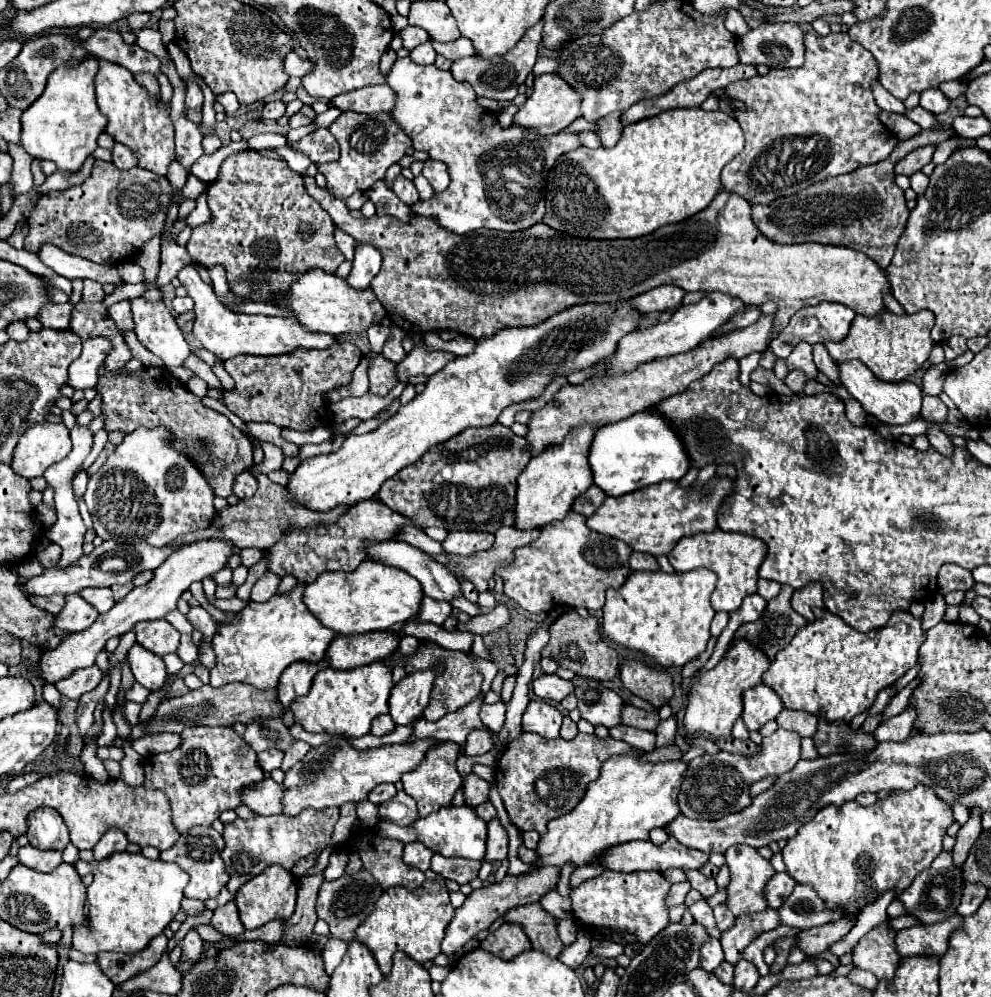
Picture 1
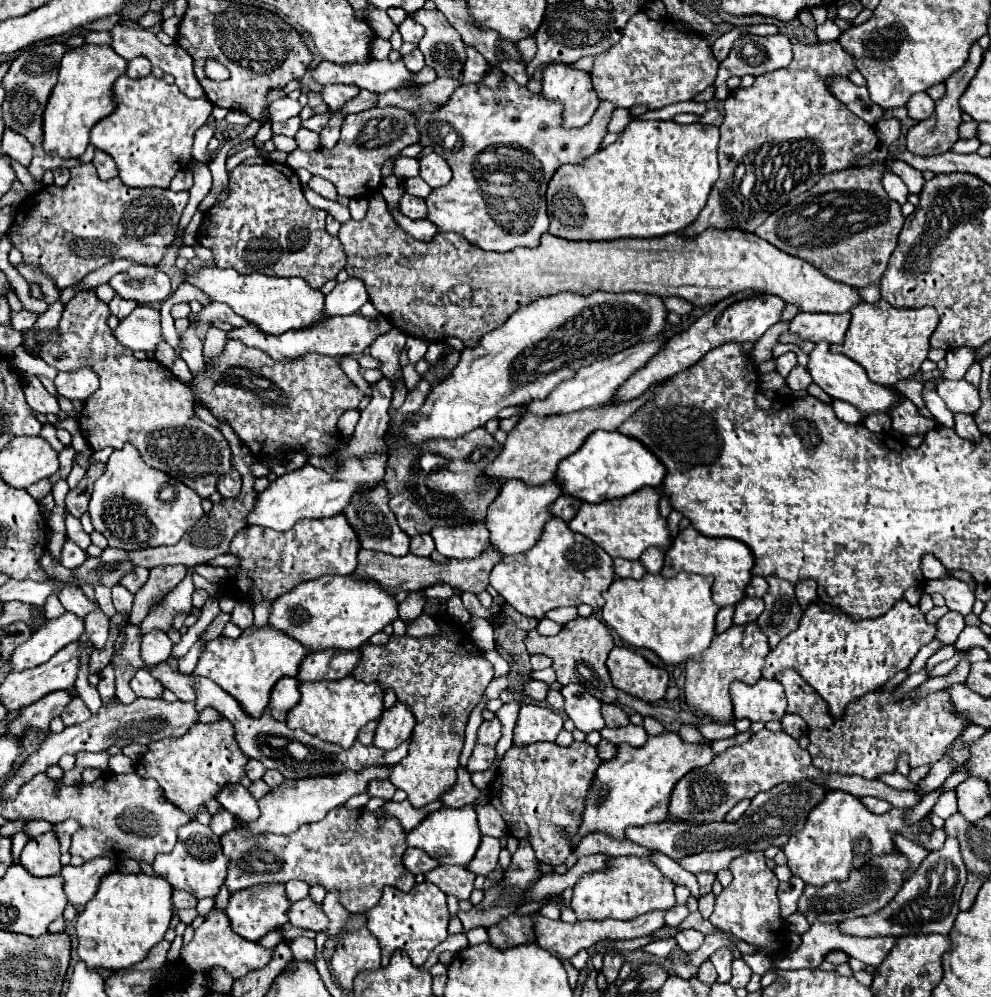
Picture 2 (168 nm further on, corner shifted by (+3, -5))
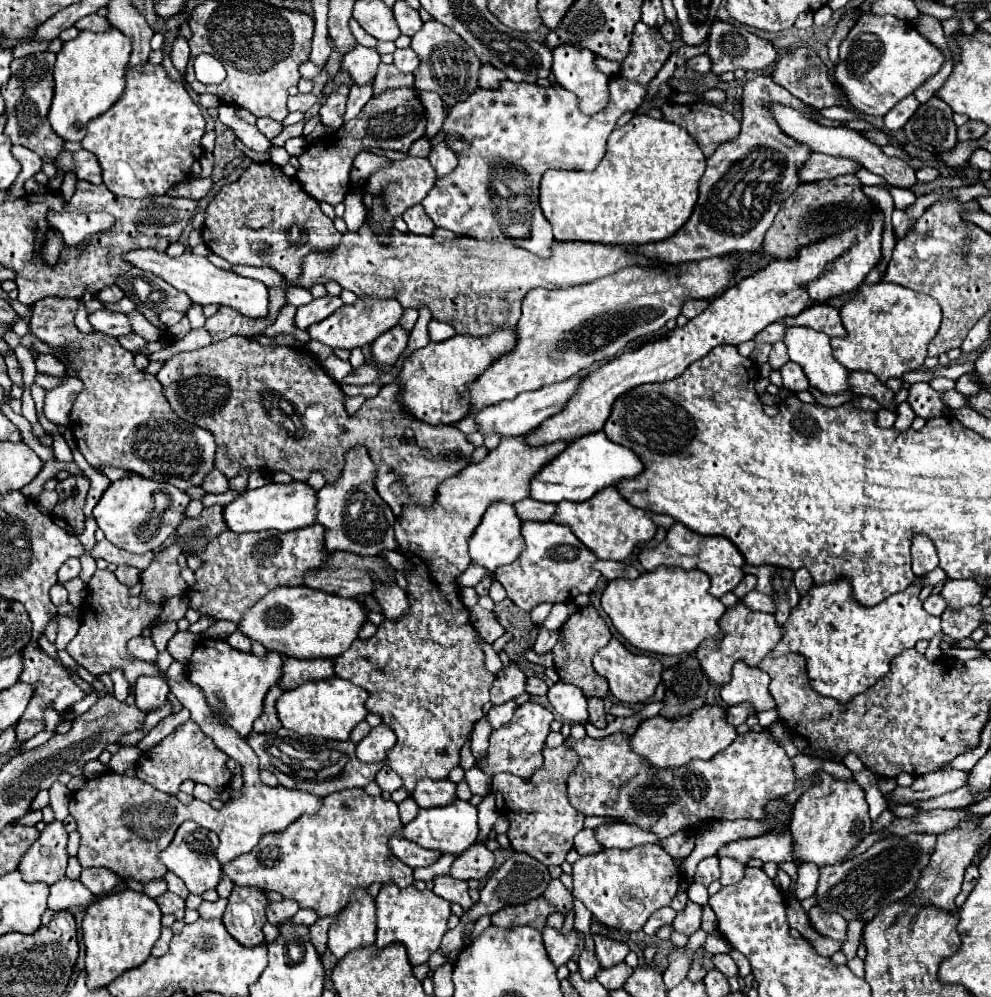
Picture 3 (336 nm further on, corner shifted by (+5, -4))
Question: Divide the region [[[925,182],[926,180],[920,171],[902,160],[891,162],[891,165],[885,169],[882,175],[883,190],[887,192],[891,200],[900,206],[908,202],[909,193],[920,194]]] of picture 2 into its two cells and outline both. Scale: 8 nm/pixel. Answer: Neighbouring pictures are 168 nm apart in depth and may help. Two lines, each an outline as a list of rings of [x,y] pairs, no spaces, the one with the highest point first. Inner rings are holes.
[[[902,160],[891,162],[888,169],[891,169],[893,174],[896,174],[896,176],[899,176],[899,178],[903,180],[910,194],[920,194],[923,185],[926,182],[920,171],[917,171],[916,168],[912,168],[912,166],[909,166],[909,164],[906,164],[906,162],[903,162]]]
[[[885,169],[885,172],[883,172],[882,186],[889,198],[894,202],[897,202],[897,204],[900,204],[900,206],[903,206],[905,202],[908,202],[907,196],[909,196],[910,192],[907,189],[907,186],[905,186],[903,180],[901,180],[899,176],[896,176],[896,174],[891,172],[891,169]]]

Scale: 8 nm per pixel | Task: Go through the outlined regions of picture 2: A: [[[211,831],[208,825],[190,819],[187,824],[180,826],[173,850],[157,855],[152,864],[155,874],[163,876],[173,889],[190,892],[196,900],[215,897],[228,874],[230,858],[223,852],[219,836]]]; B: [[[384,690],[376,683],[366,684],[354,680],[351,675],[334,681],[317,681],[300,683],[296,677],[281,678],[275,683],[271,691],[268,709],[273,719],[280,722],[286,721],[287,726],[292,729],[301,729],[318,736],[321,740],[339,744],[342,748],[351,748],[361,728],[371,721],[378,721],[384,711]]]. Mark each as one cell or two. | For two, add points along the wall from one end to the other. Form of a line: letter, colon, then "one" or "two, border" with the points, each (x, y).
A: one
B: two, border (299, 682), (298, 691), (300, 698), (286, 714), (286, 720)

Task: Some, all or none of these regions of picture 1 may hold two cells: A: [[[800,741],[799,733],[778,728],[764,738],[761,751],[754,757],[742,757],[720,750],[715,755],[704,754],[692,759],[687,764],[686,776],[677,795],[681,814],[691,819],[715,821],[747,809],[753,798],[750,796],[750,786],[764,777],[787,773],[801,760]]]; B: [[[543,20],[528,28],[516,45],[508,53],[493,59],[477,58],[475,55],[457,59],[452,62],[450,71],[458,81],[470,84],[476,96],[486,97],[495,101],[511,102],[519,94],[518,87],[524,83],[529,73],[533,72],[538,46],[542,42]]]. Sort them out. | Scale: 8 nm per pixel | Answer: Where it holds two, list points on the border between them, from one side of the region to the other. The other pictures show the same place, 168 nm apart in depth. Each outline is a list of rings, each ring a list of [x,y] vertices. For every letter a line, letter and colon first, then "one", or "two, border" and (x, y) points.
A: one
B: one

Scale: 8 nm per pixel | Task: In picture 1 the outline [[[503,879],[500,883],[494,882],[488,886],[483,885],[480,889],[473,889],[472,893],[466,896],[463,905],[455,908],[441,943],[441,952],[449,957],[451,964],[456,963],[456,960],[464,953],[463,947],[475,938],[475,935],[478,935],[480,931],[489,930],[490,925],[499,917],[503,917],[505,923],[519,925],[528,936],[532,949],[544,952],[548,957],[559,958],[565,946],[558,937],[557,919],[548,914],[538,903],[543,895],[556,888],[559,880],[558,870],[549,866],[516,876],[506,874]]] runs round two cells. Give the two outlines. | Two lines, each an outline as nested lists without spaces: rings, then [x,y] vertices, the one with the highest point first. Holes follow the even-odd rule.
[[[551,866],[541,870],[531,871],[531,873],[512,876],[506,874],[506,877],[500,883],[492,883],[488,886],[482,886],[480,889],[473,889],[472,893],[466,896],[463,905],[455,908],[455,913],[446,926],[445,937],[441,943],[441,952],[449,957],[451,964],[456,963],[461,954],[463,947],[475,938],[480,931],[489,930],[490,925],[499,917],[503,917],[506,911],[513,907],[521,907],[521,905],[534,904],[551,890],[556,888],[559,880],[557,869]]]
[[[538,902],[513,907],[506,911],[503,919],[505,923],[519,925],[528,936],[532,949],[544,952],[548,957],[559,958],[565,948],[556,930],[557,919]]]

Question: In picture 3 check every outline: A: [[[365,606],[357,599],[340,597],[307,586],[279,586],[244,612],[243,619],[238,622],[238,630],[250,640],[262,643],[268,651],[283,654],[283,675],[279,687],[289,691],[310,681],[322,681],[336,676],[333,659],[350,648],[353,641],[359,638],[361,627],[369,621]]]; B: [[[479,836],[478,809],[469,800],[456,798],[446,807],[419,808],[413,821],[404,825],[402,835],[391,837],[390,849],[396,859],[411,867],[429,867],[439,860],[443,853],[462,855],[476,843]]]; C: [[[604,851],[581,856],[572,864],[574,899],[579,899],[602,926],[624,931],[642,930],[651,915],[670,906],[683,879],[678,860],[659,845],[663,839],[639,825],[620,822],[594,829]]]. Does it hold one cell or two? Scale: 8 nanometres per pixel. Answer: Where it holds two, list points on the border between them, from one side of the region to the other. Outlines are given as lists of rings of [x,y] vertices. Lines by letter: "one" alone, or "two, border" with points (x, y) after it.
A: two, border (284, 656), (288, 655), (297, 658), (330, 657), (332, 659)
B: two, border (401, 835), (424, 848), (437, 850), (441, 854)
C: two, border (658, 845), (646, 843), (626, 849), (604, 848)

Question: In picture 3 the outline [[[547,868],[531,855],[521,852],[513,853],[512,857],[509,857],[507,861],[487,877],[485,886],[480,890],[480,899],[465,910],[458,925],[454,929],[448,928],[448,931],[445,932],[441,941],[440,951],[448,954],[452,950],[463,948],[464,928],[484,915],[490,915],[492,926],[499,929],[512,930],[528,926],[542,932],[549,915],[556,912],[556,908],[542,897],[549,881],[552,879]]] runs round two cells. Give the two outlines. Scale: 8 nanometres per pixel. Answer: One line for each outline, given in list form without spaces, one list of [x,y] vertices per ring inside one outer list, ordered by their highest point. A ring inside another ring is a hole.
[[[521,852],[513,853],[497,870],[493,871],[487,877],[485,886],[480,890],[480,899],[473,905],[465,910],[460,917],[460,921],[454,929],[448,928],[445,932],[440,945],[440,951],[448,954],[452,950],[464,947],[464,928],[473,924],[477,919],[482,918],[484,915],[493,915],[496,911],[503,909],[503,907],[511,905],[521,905],[543,896],[543,892],[548,887],[551,876],[549,870],[543,863],[540,863],[531,857],[531,855]]]
[[[539,897],[521,905],[503,907],[493,913],[490,919],[492,926],[499,929],[512,930],[528,926],[542,932],[546,926],[547,918],[554,912],[556,912],[556,908],[543,897]]]

